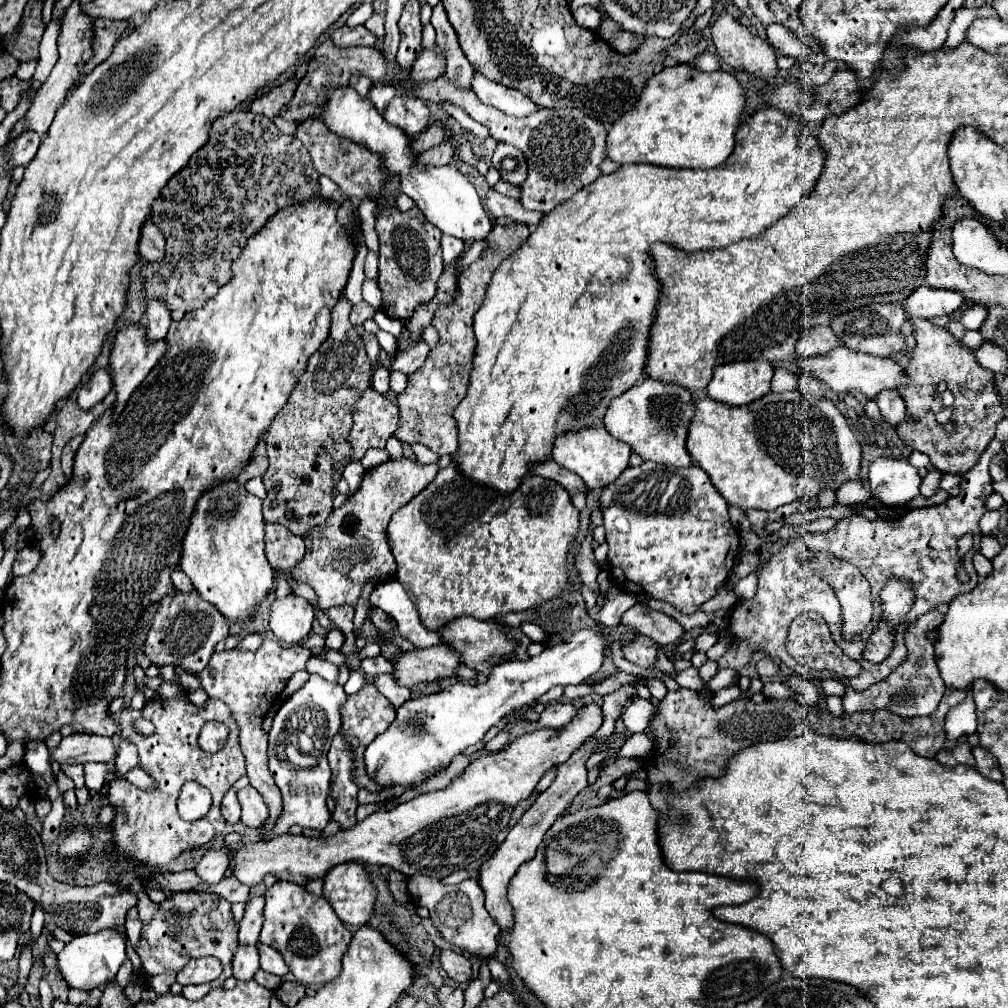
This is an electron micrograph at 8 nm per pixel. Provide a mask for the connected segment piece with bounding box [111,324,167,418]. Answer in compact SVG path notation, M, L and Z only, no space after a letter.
M127 324L125 328L121 328L117 332L115 338L115 346L111 350L111 368L113 368L113 386L117 390L117 400L115 400L115 418L121 414L121 410L125 408L129 396L133 394L133 390L145 380L145 376L157 366L157 362L161 362L161 358L165 356L167 350L167 340L157 340L157 344L149 344L145 340L145 326L141 324Z

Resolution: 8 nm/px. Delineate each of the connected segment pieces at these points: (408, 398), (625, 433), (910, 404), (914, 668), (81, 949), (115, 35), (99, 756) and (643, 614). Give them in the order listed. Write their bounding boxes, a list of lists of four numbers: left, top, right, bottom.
[[395,224,529,454],[603,378,695,468],[897,318,1005,476],[843,610,945,716],[59,928,127,990],[81,18,127,76],[51,734,115,764],[621,604,683,646]]

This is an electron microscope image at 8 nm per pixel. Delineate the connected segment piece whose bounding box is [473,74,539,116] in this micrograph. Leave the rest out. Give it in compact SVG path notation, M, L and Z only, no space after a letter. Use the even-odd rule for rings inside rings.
M475 74L473 78L473 92L483 104L489 104L511 116L531 116L539 110L539 106L533 104L533 100L527 100L523 92L517 92L515 88L505 88L481 74Z

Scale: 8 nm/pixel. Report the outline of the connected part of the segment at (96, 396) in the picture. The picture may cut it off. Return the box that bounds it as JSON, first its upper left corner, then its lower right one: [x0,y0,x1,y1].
[77,370,111,410]

